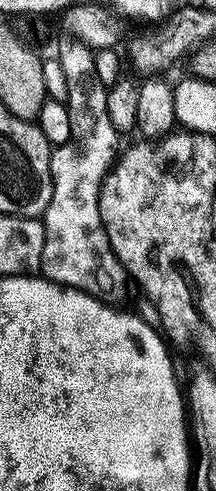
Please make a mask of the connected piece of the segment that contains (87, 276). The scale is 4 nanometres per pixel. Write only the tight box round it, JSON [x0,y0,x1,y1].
[39,38,130,302]

